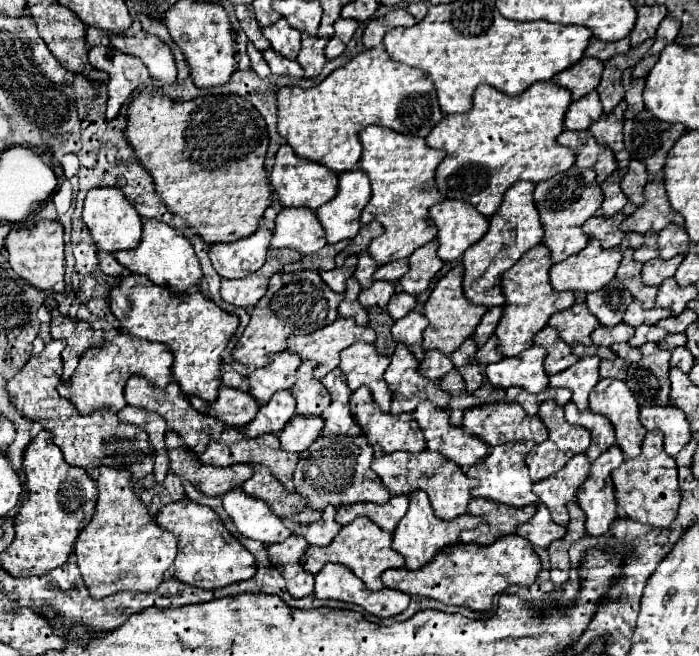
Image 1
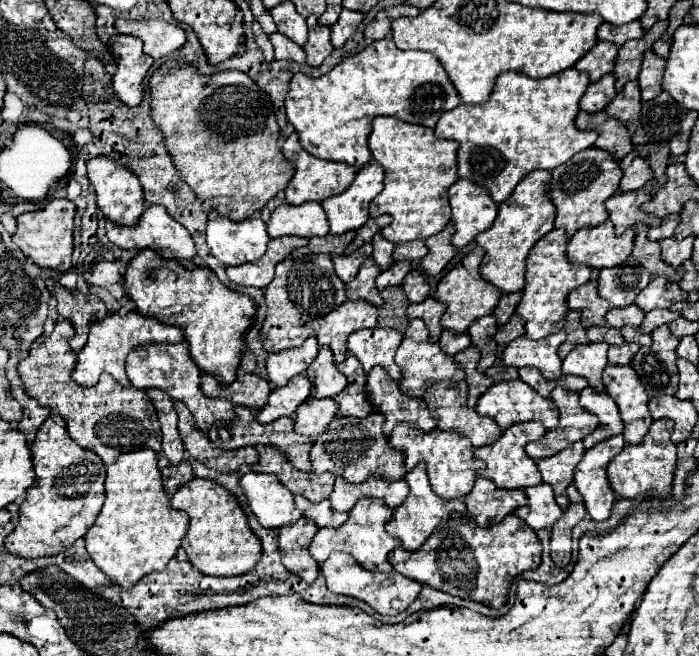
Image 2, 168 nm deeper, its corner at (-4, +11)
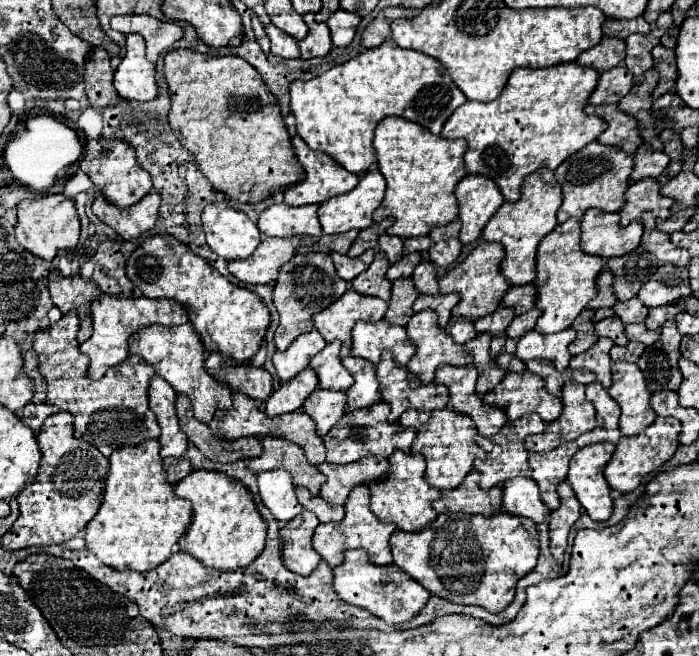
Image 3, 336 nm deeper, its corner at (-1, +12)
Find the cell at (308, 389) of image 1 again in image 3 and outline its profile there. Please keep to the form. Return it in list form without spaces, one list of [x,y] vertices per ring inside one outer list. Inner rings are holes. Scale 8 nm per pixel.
[[[339,340],[329,342],[319,354],[311,358],[311,368],[317,372],[319,386],[323,390],[347,390],[353,384],[353,376],[345,370],[339,358]]]

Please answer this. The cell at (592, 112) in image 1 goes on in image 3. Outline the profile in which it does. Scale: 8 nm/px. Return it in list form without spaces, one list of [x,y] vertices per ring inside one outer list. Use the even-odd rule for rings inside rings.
[[[615,66],[601,74],[597,88],[589,96],[589,104],[617,104],[633,86],[633,74],[625,66]]]

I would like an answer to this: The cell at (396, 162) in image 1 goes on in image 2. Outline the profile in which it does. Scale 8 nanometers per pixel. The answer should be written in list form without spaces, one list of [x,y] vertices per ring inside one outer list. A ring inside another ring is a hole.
[[[376,117],[370,133],[370,151],[376,163],[384,167],[384,191],[370,203],[370,217],[392,215],[392,223],[382,235],[392,243],[428,239],[442,231],[450,221],[448,189],[458,181],[456,151],[458,141],[438,139],[434,129],[404,123],[394,117]]]

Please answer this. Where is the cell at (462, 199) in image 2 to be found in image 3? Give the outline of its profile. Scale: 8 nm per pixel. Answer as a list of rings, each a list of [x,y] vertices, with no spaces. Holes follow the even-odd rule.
[[[481,174],[465,176],[455,188],[455,198],[459,204],[459,220],[463,224],[459,234],[463,244],[477,240],[483,226],[505,202],[497,184]]]

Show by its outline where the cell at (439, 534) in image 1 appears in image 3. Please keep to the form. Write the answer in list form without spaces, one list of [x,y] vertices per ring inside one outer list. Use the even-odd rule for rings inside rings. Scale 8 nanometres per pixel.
[[[395,452],[391,458],[391,470],[389,478],[383,484],[371,484],[371,512],[385,524],[395,524],[397,530],[403,532],[419,532],[427,528],[435,518],[437,512],[433,508],[433,502],[443,496],[441,490],[431,488],[425,480],[425,458],[413,456],[405,452]]]

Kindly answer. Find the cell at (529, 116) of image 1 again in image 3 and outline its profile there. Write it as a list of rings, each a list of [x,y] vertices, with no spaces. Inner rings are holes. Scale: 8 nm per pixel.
[[[577,62],[539,70],[517,68],[495,100],[485,104],[467,100],[461,104],[443,124],[441,136],[467,140],[467,152],[463,156],[465,172],[489,176],[501,188],[507,202],[517,202],[521,182],[527,174],[539,168],[555,170],[605,130],[605,120],[583,112],[597,80],[597,70],[579,66]]]

